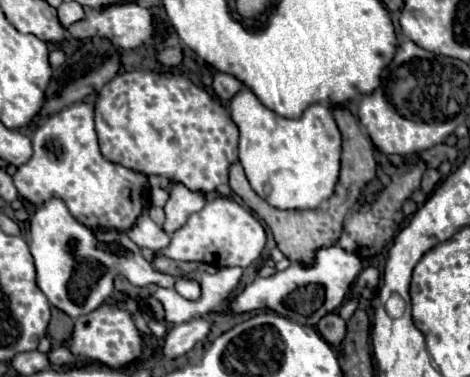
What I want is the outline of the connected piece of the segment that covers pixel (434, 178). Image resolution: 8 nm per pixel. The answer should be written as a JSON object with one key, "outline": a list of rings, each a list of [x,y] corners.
{"outline":[[[426,170],[424,172],[424,176],[422,176],[422,184],[420,184],[420,190],[422,190],[422,194],[426,194],[426,196],[430,196],[432,194],[432,190],[434,190],[434,186],[438,184],[438,180],[440,180],[440,172],[438,170]]]}

